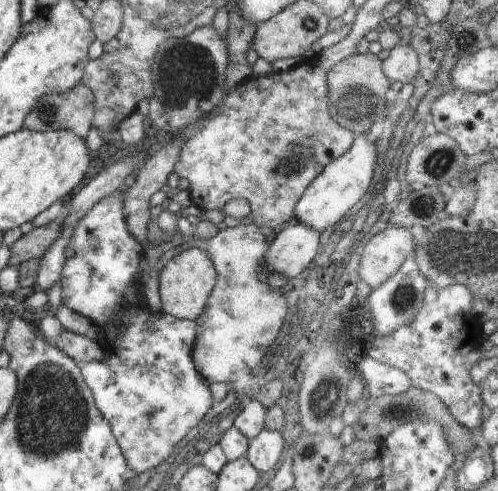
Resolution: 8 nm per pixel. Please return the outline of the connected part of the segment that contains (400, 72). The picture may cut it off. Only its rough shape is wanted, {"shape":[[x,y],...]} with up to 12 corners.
{"shape":[[405,39],[382,61],[386,78],[413,83],[416,51]]}

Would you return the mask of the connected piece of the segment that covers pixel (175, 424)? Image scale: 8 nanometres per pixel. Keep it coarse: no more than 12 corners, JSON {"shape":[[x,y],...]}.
{"shape":[[121,194],[74,226],[61,302],[116,322],[83,363],[139,475],[212,408],[196,322],[126,298],[142,244]]}

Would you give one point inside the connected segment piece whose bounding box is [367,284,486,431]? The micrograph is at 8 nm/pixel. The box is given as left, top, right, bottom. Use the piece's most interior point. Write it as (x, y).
(437, 350)

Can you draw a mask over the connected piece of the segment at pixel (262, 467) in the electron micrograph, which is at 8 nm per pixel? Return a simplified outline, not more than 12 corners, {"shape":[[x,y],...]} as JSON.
{"shape":[[262,429],[245,457],[263,474],[278,464],[281,432]]}

